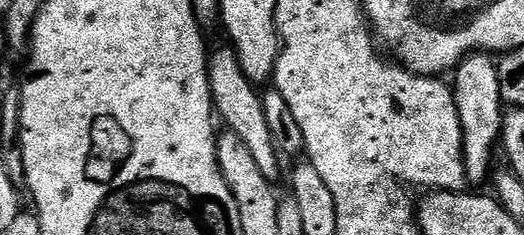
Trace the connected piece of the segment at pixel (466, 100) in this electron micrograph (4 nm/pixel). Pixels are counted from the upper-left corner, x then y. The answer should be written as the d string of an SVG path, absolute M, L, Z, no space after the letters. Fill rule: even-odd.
M472 53L464 57L454 70L453 92L457 115L463 128L463 162L465 175L472 186L479 185L493 173L491 160L497 157L497 142L503 136L503 115L505 106L501 99L499 61L492 54Z

